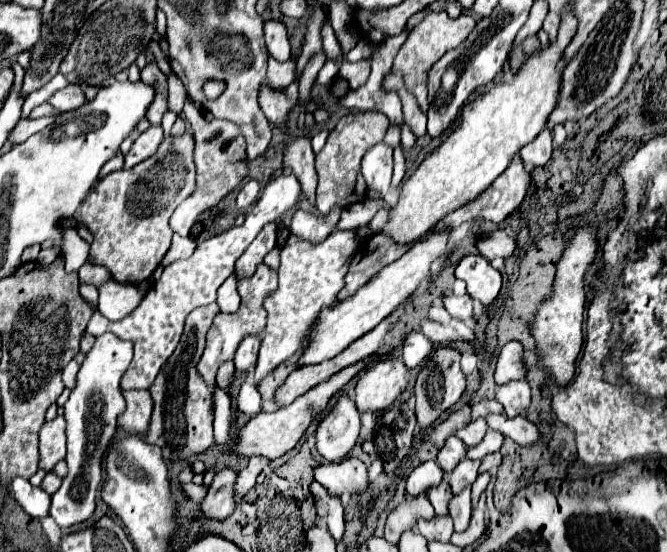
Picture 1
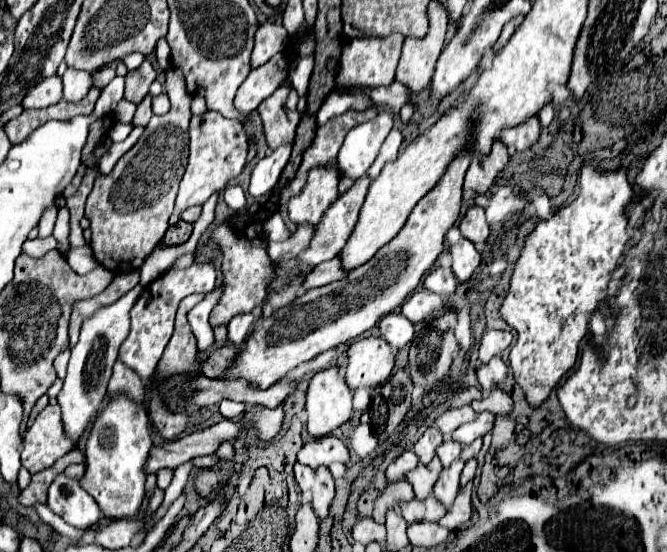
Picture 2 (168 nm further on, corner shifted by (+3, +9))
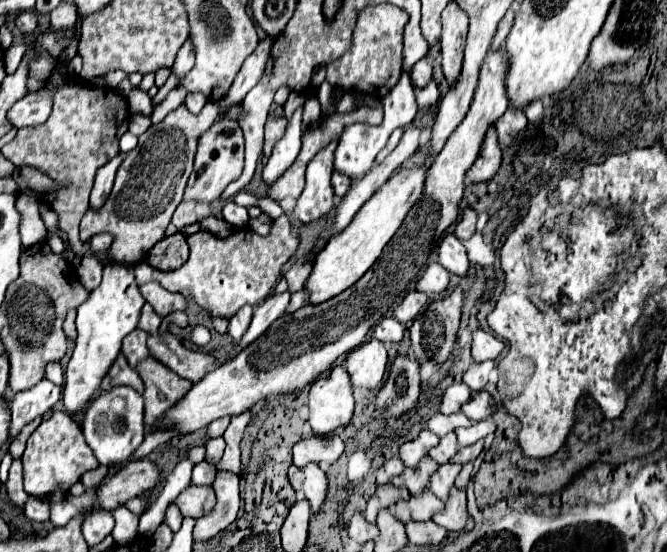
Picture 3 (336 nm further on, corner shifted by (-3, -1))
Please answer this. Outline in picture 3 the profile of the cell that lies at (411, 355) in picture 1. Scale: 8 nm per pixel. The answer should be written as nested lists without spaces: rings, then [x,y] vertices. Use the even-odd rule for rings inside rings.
[[[388,316],[384,318],[384,322],[378,322],[374,326],[374,338],[378,338],[380,342],[388,342],[388,344],[398,344],[402,342],[406,332],[406,326],[400,324],[396,318]]]

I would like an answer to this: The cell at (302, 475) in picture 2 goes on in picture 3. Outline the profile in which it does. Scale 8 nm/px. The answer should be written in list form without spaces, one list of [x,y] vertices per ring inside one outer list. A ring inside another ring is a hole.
[[[292,464],[288,470],[288,478],[290,478],[292,488],[310,502],[312,514],[318,514],[322,504],[326,502],[326,494],[328,494],[326,474],[316,464],[304,466],[304,468],[296,468]]]

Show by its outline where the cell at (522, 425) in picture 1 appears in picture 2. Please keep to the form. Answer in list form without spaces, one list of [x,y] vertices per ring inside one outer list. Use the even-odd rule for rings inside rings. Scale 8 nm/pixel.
[[[496,390],[496,392],[486,394],[482,400],[472,400],[470,406],[472,406],[474,412],[488,410],[492,414],[510,414],[512,398],[510,398],[510,394],[506,394],[502,390]]]

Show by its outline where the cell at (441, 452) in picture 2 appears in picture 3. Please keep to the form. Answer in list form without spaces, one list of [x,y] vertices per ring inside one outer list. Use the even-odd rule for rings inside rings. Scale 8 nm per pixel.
[[[446,434],[444,438],[440,438],[440,444],[436,448],[430,450],[430,456],[438,462],[438,464],[448,464],[450,458],[458,452],[458,442],[456,442],[456,434]]]

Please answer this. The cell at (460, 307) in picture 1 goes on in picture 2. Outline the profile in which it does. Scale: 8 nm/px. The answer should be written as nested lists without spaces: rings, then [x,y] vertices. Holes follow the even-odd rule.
[[[438,266],[422,278],[422,286],[426,286],[428,290],[432,290],[436,294],[450,296],[450,294],[454,294],[454,290],[458,286],[458,280],[456,280],[456,276],[450,268],[440,268]]]

